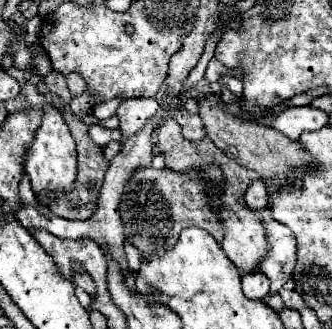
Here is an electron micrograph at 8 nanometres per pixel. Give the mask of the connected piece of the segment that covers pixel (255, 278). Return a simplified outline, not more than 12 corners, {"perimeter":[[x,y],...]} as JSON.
{"perimeter":[[261,271],[243,275],[243,293],[263,299],[269,279]]}

